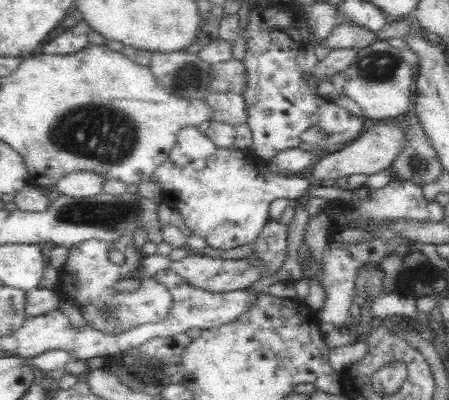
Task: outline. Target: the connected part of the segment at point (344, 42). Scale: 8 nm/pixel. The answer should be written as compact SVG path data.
M342 23L331 30L324 45L331 50L356 49L358 51L367 48L376 39L374 32L370 32L357 24Z

